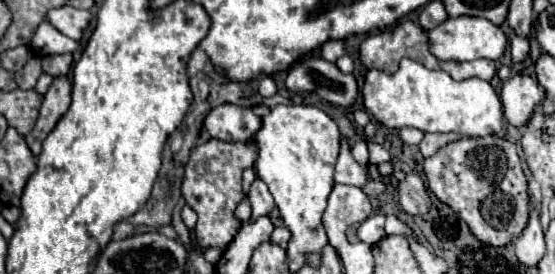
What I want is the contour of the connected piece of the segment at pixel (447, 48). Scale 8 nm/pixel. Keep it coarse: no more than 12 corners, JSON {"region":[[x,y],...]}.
{"region":[[473,16],[429,30],[439,60],[499,60],[507,36]]}

